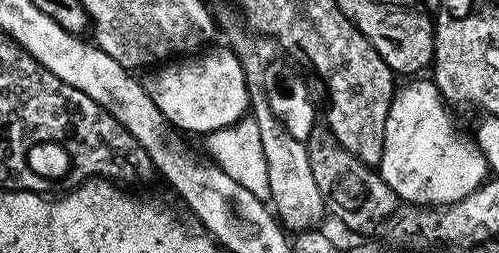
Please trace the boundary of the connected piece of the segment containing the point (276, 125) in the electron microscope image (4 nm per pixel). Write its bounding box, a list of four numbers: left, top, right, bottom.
[229,30,325,232]

